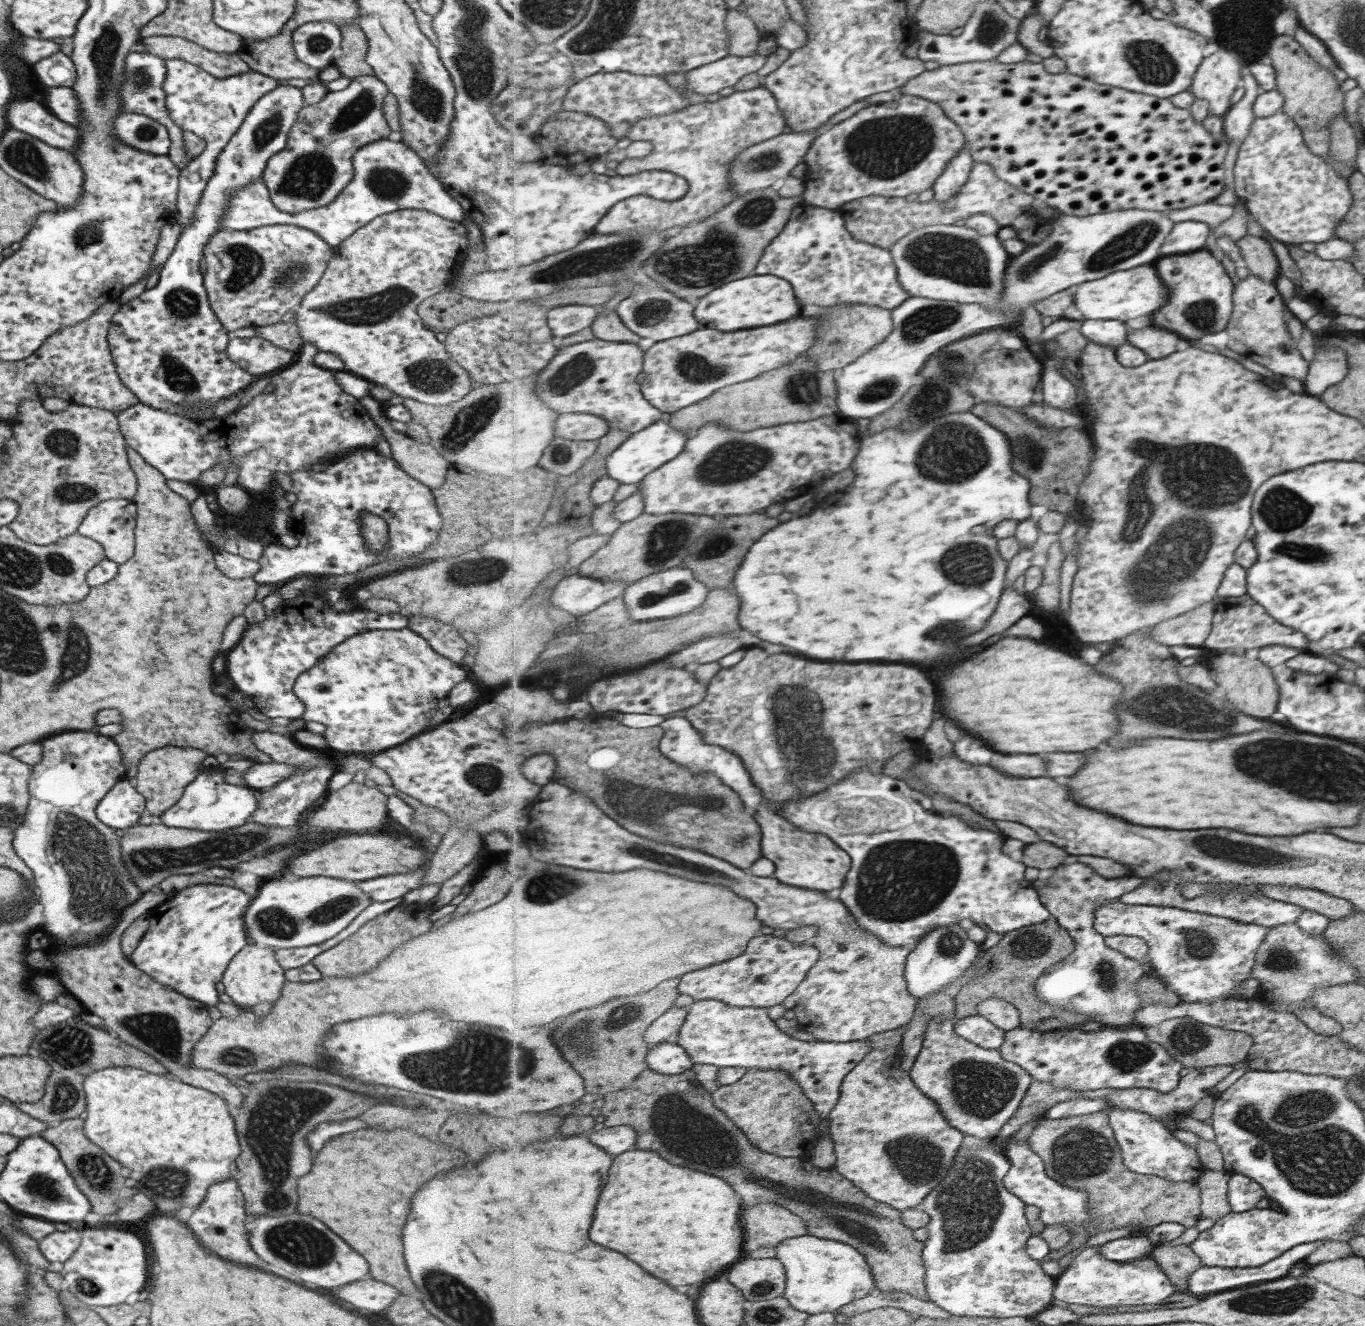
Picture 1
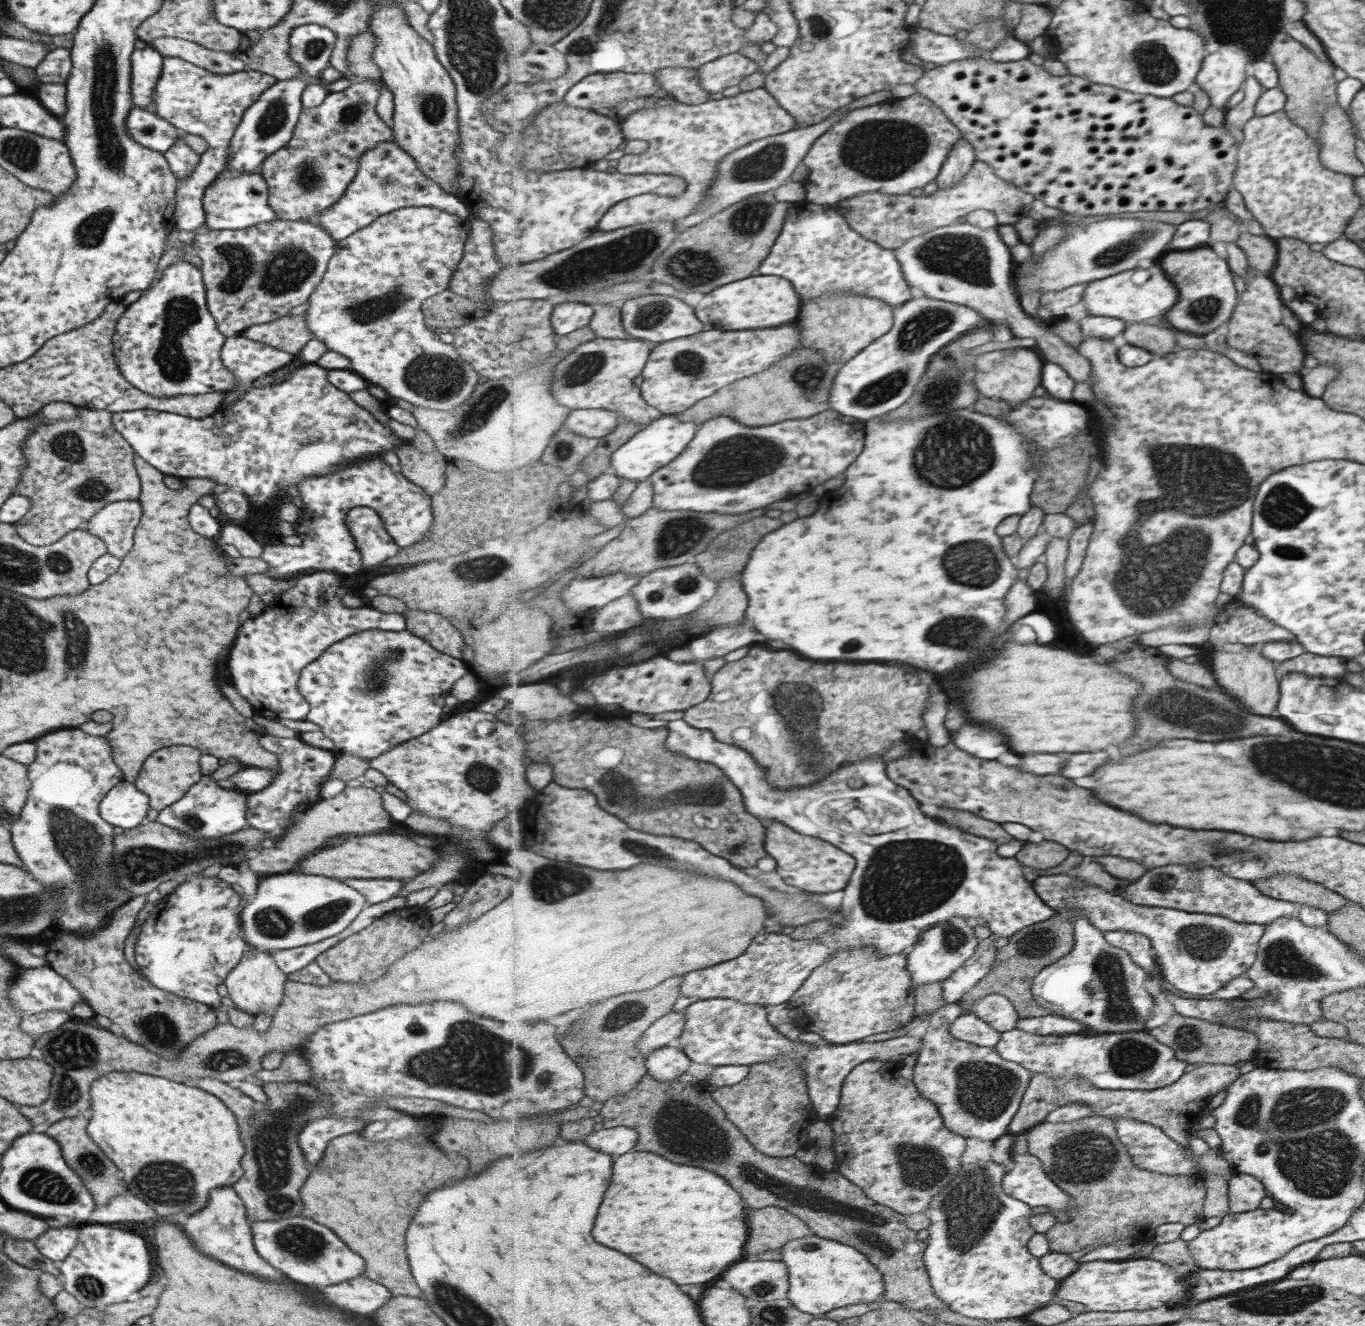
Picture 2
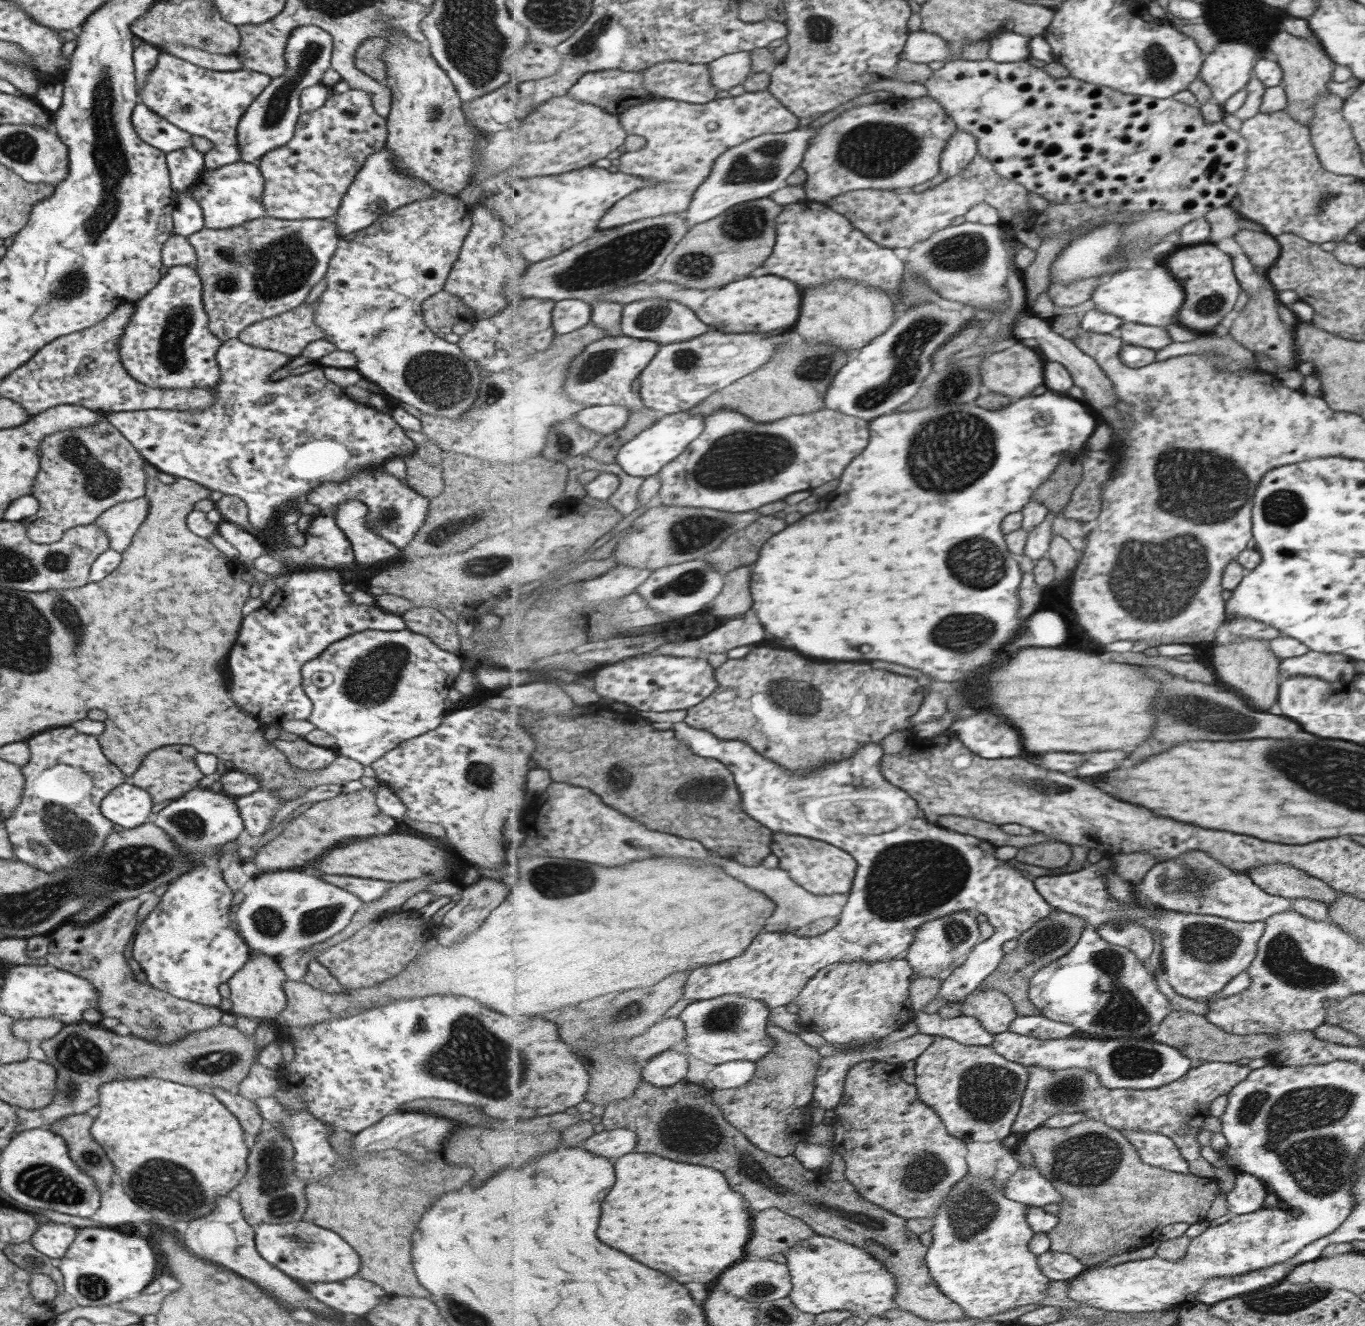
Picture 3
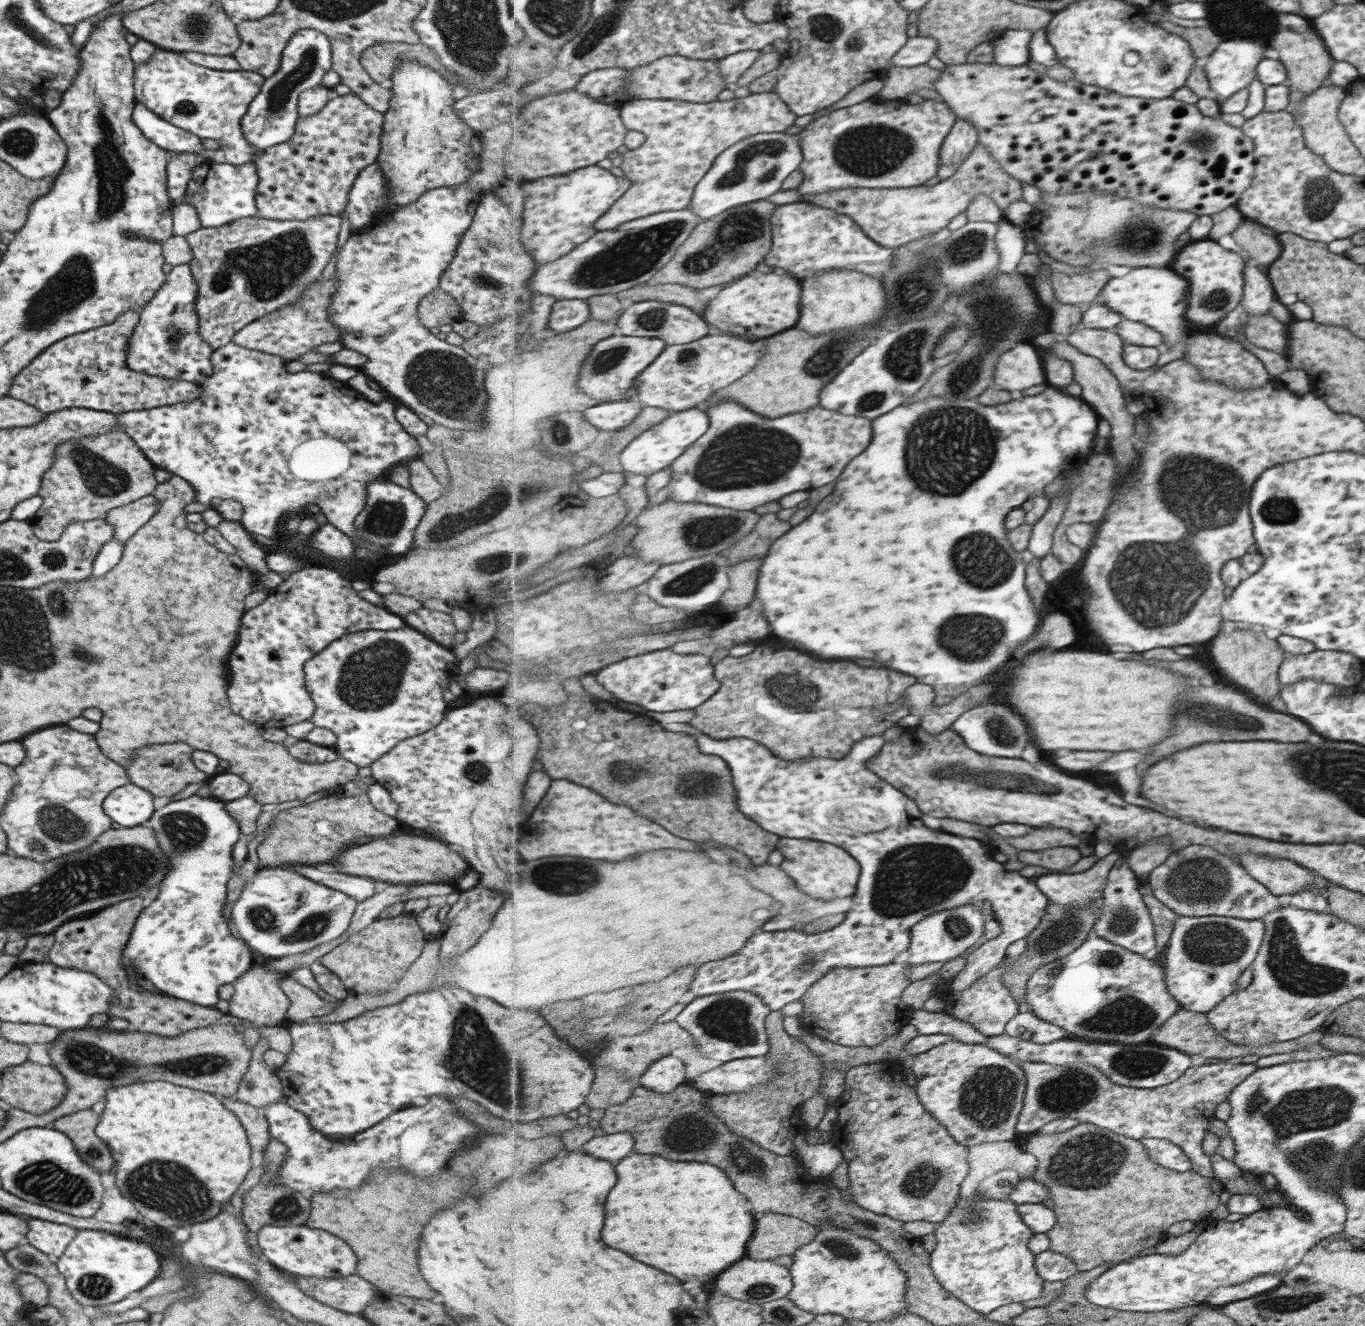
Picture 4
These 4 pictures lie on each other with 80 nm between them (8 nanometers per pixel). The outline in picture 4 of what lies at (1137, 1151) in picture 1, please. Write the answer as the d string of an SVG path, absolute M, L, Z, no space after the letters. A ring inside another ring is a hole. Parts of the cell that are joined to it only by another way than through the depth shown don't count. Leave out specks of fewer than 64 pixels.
M1147 1138L1141 1142L1148 1150L1150 1157L1161 1166L1169 1167L1180 1173L1192 1170L1193 1162L1174 1142L1159 1138Z

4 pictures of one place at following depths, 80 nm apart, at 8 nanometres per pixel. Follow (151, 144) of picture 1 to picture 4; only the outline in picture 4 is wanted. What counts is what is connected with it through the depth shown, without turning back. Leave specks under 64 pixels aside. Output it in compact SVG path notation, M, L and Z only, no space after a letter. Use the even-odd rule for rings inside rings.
M135 104L131 113L131 120L147 140L169 153L190 152L191 154L198 154L206 160L209 160L212 155L212 152L203 148L198 136L161 120L142 104Z

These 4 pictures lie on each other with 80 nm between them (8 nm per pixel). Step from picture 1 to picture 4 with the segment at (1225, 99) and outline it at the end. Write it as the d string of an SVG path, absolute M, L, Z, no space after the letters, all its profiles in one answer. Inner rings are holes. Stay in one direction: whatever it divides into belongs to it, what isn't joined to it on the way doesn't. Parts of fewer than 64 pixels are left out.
M1245 40L1221 43L1203 61L1209 88L1222 101L1245 88L1255 78L1255 66L1263 58L1263 44Z

